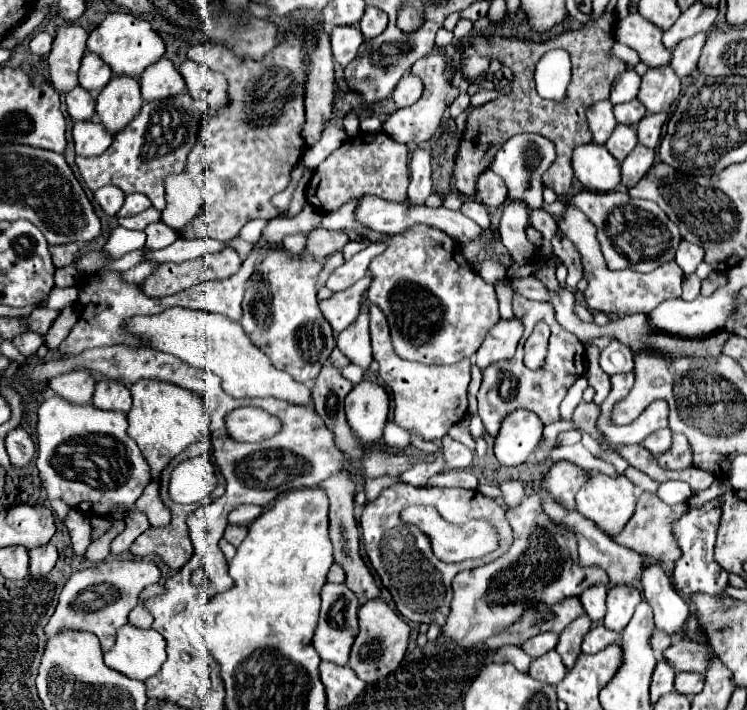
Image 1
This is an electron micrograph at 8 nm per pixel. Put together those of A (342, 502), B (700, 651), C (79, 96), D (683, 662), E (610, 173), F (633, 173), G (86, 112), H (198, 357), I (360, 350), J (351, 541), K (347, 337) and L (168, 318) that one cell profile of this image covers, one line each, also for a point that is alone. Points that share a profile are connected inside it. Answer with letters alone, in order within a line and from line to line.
A J
B D
C G
E
F
H L
I K

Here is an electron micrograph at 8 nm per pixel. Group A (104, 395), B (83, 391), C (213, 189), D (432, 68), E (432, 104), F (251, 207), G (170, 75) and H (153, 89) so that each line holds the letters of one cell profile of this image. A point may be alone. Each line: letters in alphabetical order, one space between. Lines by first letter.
A
B
C F
D E
G H

